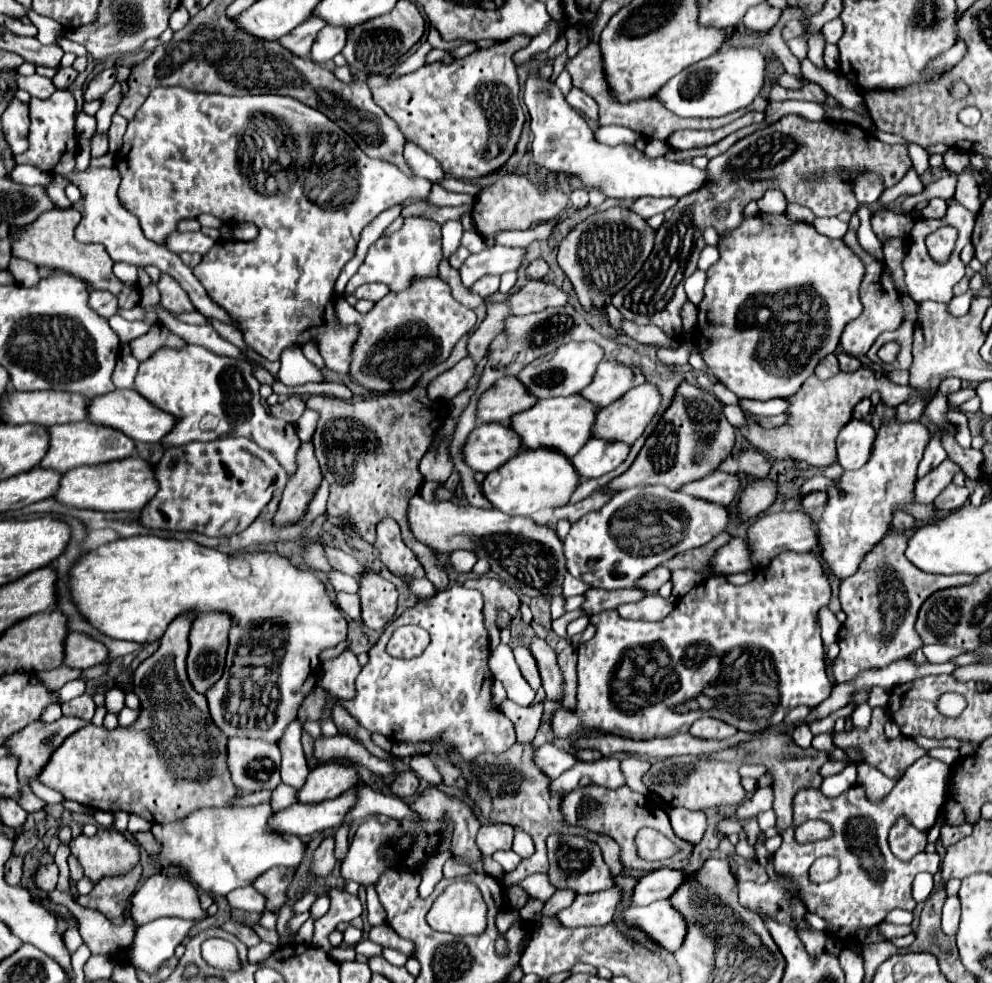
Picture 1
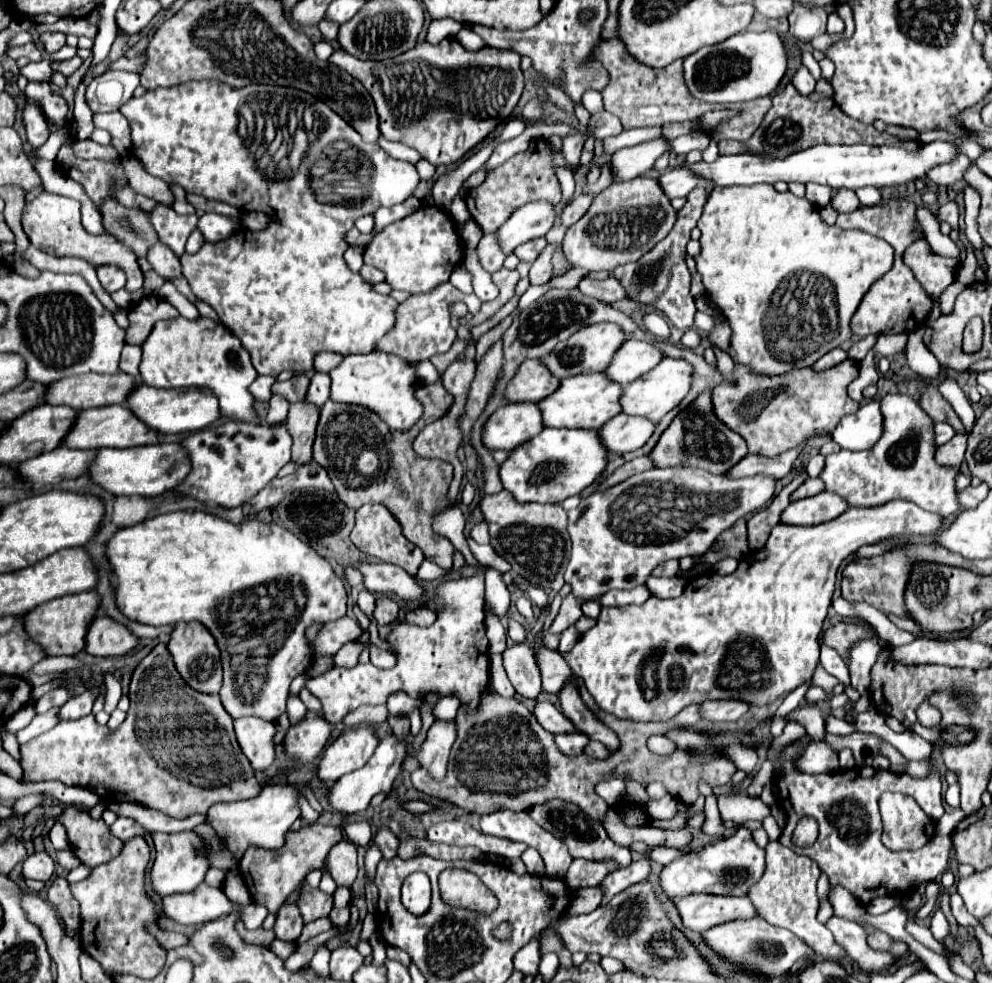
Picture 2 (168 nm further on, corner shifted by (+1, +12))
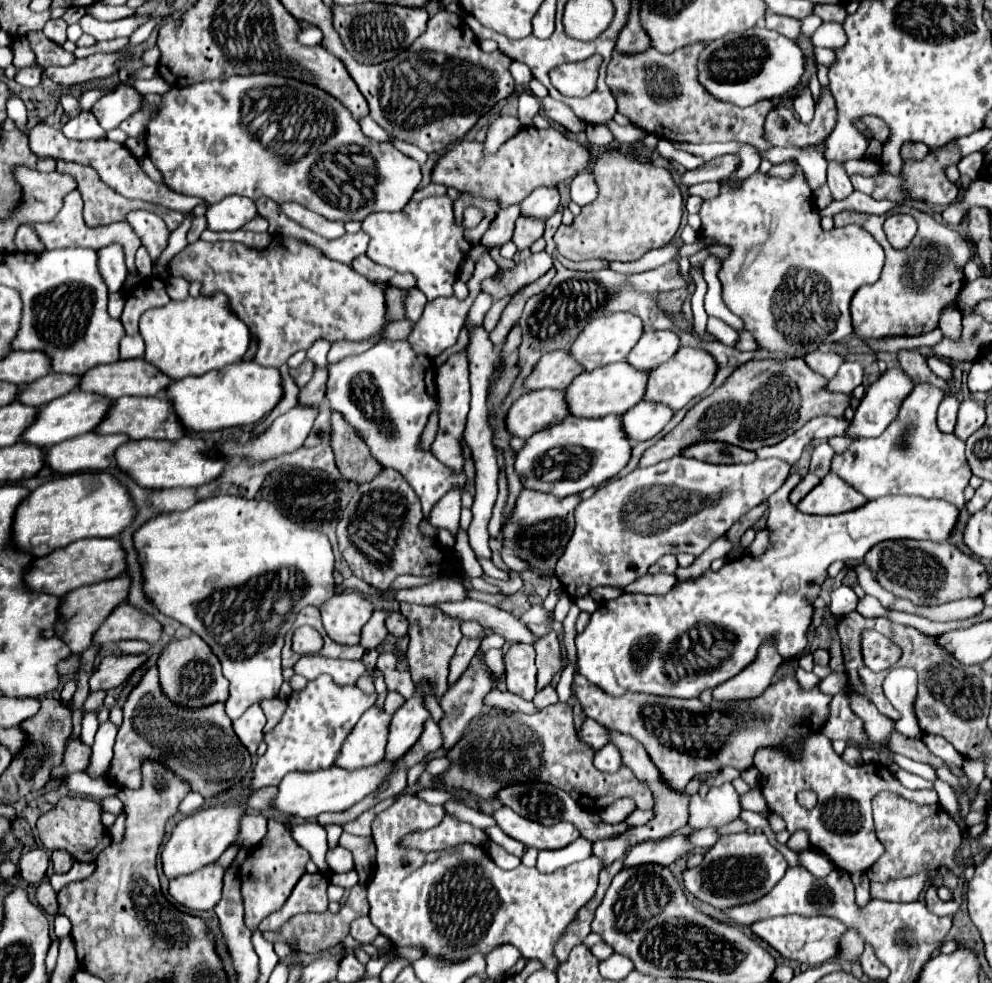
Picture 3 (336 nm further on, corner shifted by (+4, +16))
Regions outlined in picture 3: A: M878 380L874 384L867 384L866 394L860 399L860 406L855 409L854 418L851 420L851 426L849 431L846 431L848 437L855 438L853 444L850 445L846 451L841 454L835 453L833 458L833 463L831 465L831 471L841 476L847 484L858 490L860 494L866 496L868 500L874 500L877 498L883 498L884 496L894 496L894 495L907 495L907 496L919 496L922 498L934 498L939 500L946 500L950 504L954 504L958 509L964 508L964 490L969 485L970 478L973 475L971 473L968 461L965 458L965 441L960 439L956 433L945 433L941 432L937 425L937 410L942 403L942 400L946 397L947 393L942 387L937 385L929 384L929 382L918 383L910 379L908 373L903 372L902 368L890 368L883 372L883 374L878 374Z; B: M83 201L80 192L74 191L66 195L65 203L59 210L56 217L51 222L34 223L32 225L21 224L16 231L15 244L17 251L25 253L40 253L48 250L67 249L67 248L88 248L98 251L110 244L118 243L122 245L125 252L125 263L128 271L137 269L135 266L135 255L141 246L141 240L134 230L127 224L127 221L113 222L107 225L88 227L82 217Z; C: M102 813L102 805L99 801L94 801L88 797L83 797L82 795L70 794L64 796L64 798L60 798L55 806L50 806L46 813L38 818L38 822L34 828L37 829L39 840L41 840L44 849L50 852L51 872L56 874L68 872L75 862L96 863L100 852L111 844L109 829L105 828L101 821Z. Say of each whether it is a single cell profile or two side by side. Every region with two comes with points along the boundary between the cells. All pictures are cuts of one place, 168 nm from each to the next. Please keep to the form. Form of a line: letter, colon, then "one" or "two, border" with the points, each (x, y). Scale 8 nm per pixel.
A: two, border (915, 384), (911, 392), (901, 402), (897, 416), (878, 435), (859, 437), (855, 440)
B: two, border (31, 226), (38, 237), (46, 248)
C: two, border (50, 852), (56, 849), (64, 850), (75, 861)

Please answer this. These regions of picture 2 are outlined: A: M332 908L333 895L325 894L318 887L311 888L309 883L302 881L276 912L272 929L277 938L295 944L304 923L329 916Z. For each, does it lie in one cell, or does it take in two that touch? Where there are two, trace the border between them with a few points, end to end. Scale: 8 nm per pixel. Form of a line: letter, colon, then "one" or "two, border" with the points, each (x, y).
A: two, border (306, 883), (301, 888), (301, 893), (297, 900), (298, 910), (304, 922)

